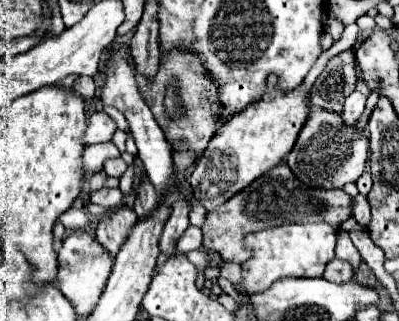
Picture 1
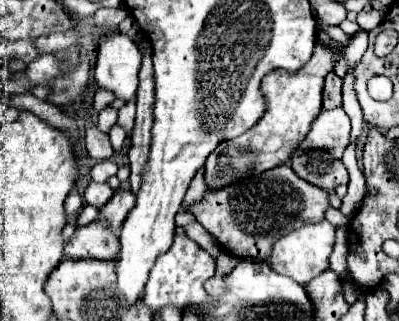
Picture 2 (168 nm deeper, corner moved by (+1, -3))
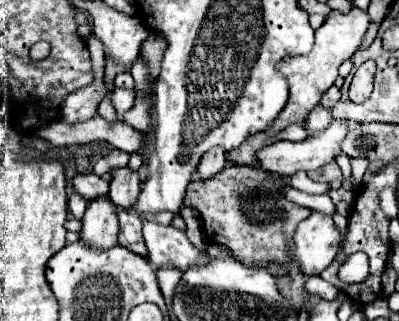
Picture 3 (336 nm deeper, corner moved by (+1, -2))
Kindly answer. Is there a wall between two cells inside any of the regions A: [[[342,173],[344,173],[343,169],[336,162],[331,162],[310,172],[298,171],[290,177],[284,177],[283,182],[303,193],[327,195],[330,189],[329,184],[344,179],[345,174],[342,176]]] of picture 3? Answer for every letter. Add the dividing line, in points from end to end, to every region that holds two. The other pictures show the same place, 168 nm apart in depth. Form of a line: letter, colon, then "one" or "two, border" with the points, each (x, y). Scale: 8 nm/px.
A: two, border (307, 172), (306, 174), (313, 181), (318, 180), (328, 184)

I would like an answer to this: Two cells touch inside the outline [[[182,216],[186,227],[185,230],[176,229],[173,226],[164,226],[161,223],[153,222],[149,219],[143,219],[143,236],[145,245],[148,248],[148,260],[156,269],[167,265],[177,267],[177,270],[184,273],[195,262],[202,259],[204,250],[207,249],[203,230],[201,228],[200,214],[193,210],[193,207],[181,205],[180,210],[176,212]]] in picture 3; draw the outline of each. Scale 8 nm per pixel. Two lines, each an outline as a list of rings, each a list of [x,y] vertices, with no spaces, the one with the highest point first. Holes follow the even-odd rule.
[[[184,203],[176,213],[182,216],[182,219],[186,224],[185,233],[188,240],[190,240],[190,243],[193,243],[194,247],[197,247],[198,250],[204,252],[208,245],[205,243],[205,237],[203,236],[200,214],[195,212],[193,207],[185,206]]]
[[[143,219],[143,236],[148,248],[148,260],[156,269],[167,265],[177,267],[184,273],[195,262],[202,259],[202,250],[194,247],[185,230]]]

